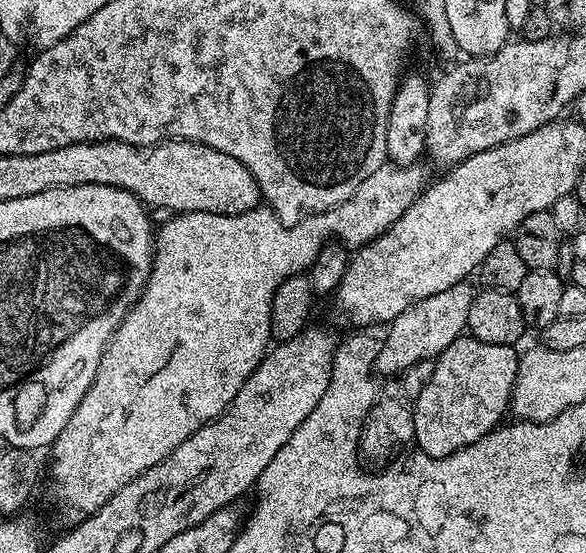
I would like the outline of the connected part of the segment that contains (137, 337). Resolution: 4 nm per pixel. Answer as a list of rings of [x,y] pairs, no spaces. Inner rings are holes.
[[[422,163],[412,165],[384,164],[376,171],[372,171],[372,175],[368,175],[368,179],[364,179],[364,183],[360,183],[360,187],[356,187],[354,195],[344,203],[326,209],[322,213],[303,216],[302,220],[291,226],[280,223],[278,216],[269,207],[244,211],[240,215],[205,213],[204,211],[175,213],[169,218],[171,221],[163,223],[162,229],[160,225],[154,242],[154,265],[150,268],[150,278],[146,283],[146,289],[138,296],[138,302],[131,307],[130,314],[123,319],[117,331],[111,336],[110,344],[107,345],[100,361],[100,367],[96,371],[96,379],[92,379],[92,387],[88,387],[84,399],[80,399],[80,407],[76,407],[76,411],[72,411],[72,419],[68,419],[68,423],[64,423],[64,431],[60,431],[60,435],[48,449],[48,454],[50,453],[50,497],[54,500],[59,515],[64,520],[70,521],[66,523],[77,523],[84,520],[85,517],[91,517],[96,510],[104,507],[104,503],[108,503],[108,499],[112,499],[112,495],[116,495],[116,491],[120,491],[120,487],[132,483],[132,479],[136,479],[144,471],[156,467],[156,463],[170,457],[172,451],[176,451],[176,447],[180,447],[180,443],[184,443],[184,439],[188,439],[193,433],[200,431],[200,427],[204,427],[209,421],[215,421],[233,403],[240,387],[244,387],[248,375],[252,375],[252,371],[256,371],[256,367],[271,348],[272,299],[276,295],[276,289],[280,287],[280,283],[284,283],[284,279],[289,277],[305,274],[316,259],[317,253],[321,251],[322,246],[331,239],[337,239],[347,247],[361,247],[368,244],[369,241],[375,241],[382,233],[386,233],[388,227],[392,227],[392,223],[396,223],[396,219],[400,219],[400,215],[404,215],[404,211],[408,211],[408,207],[412,207],[414,200],[426,188],[428,176],[426,177],[424,166],[425,164]]]

